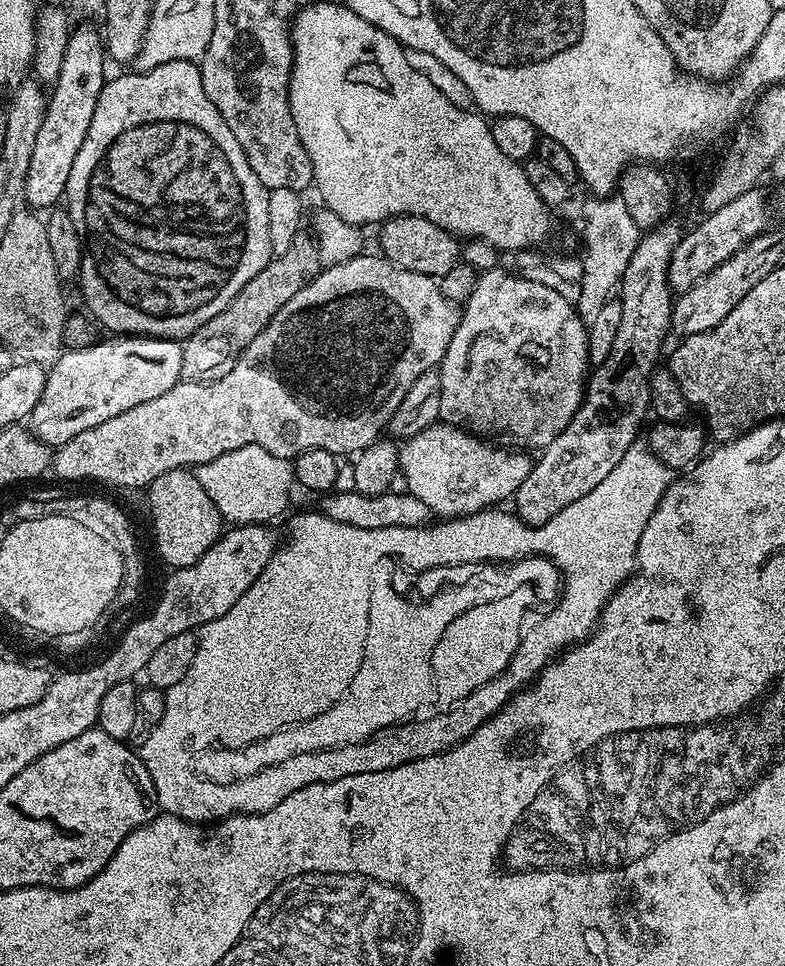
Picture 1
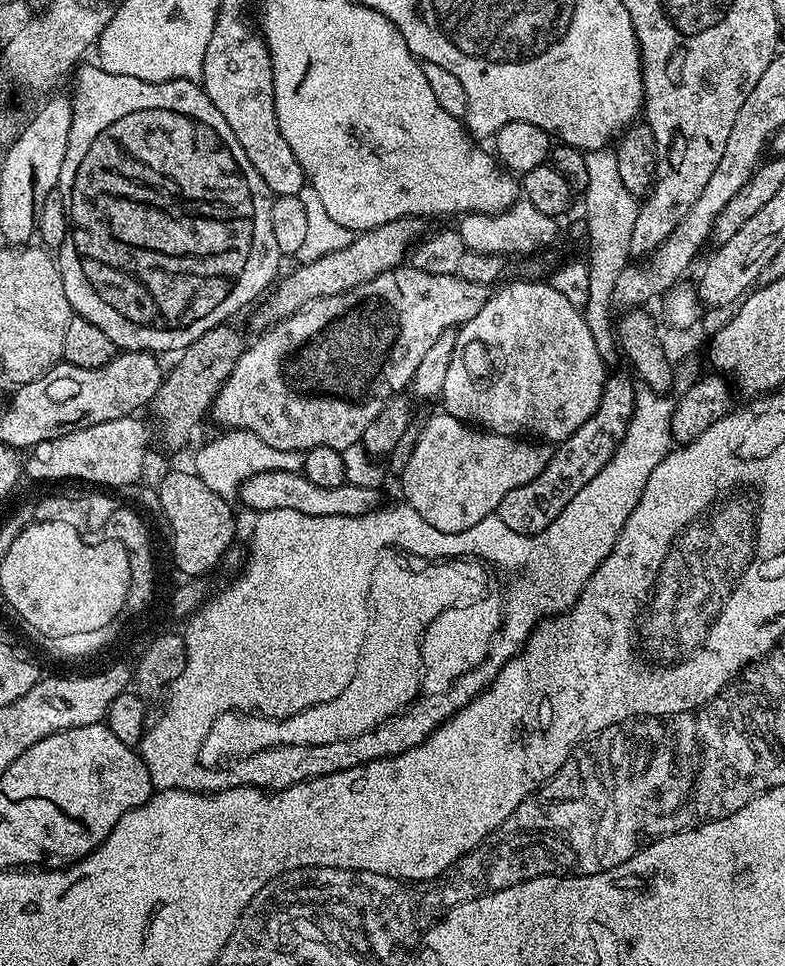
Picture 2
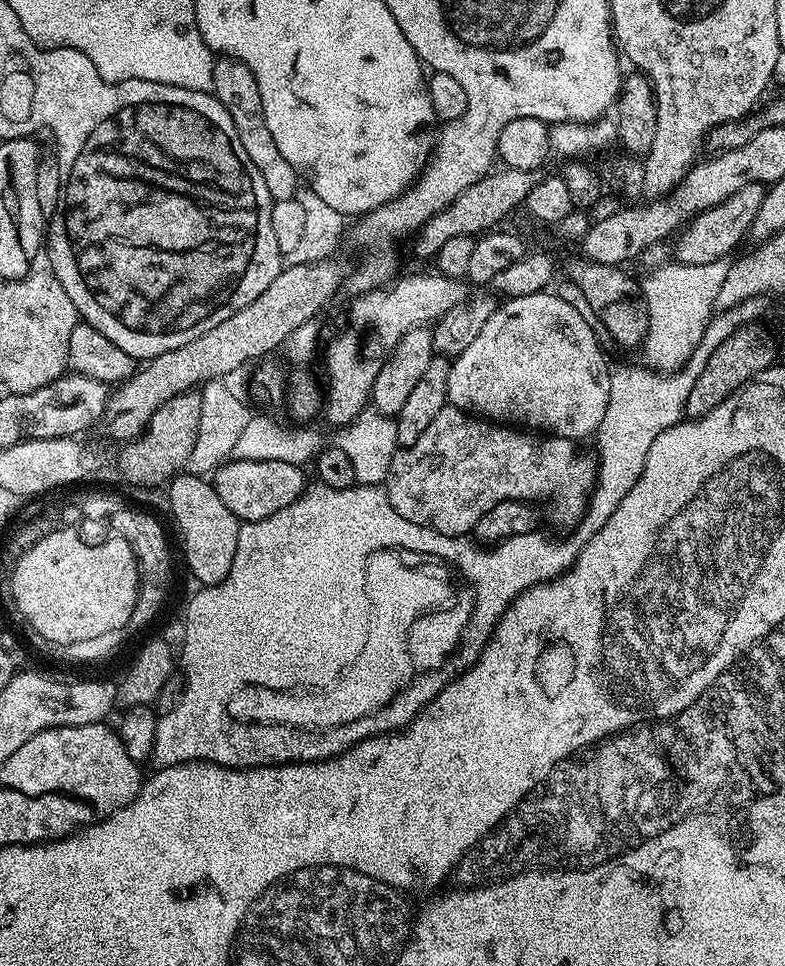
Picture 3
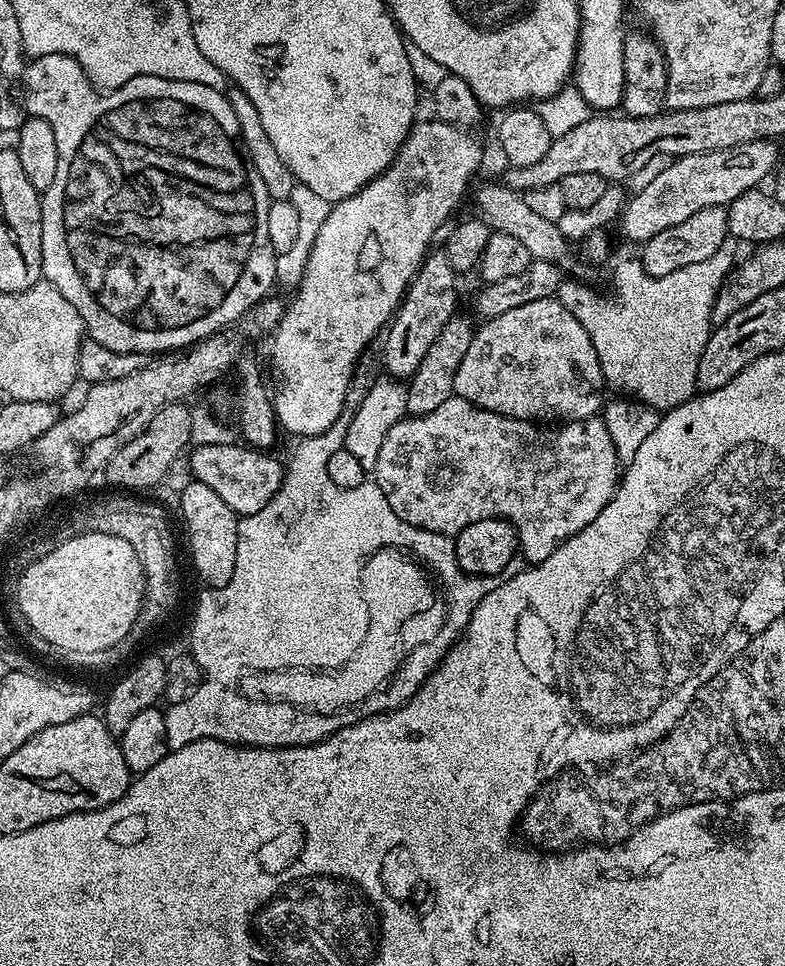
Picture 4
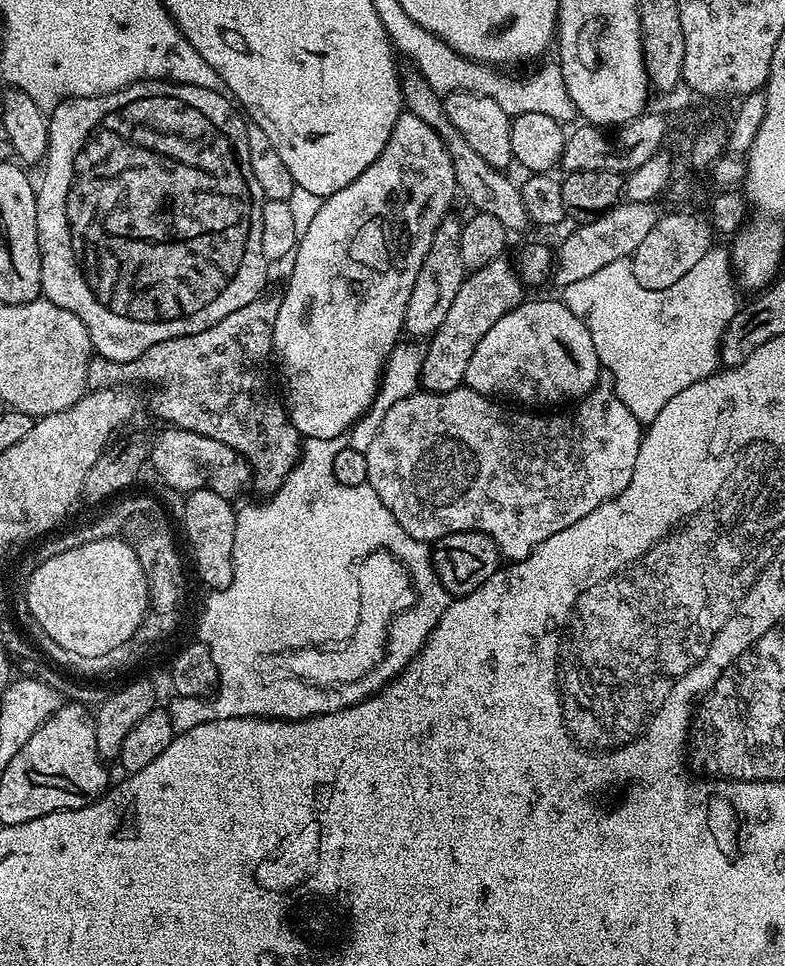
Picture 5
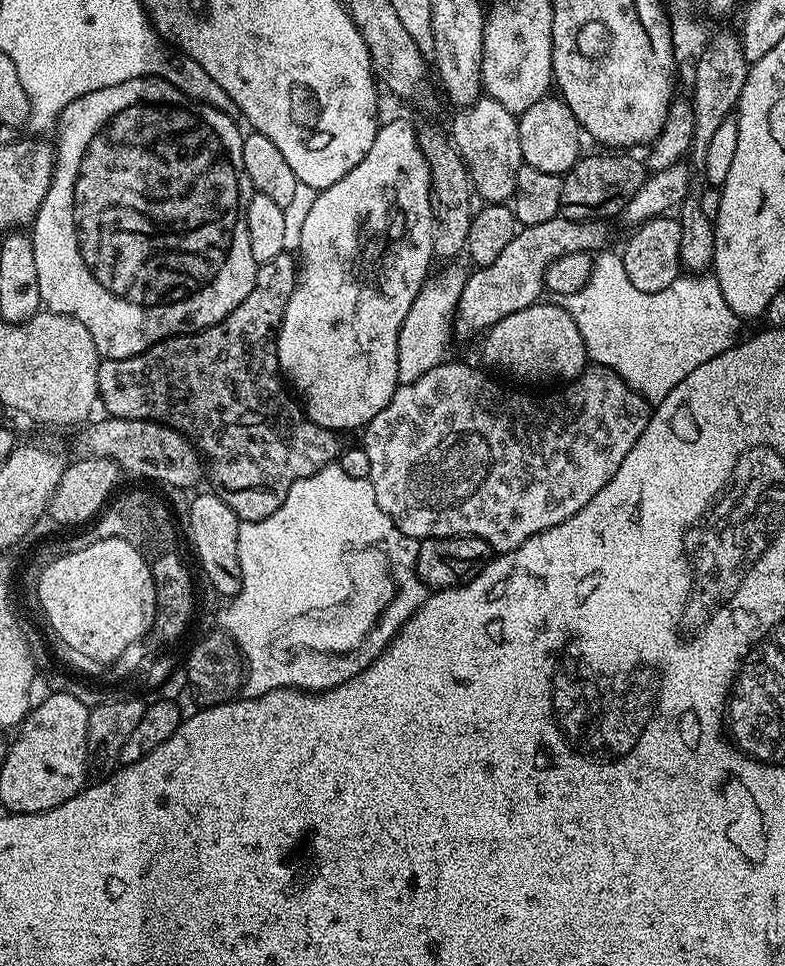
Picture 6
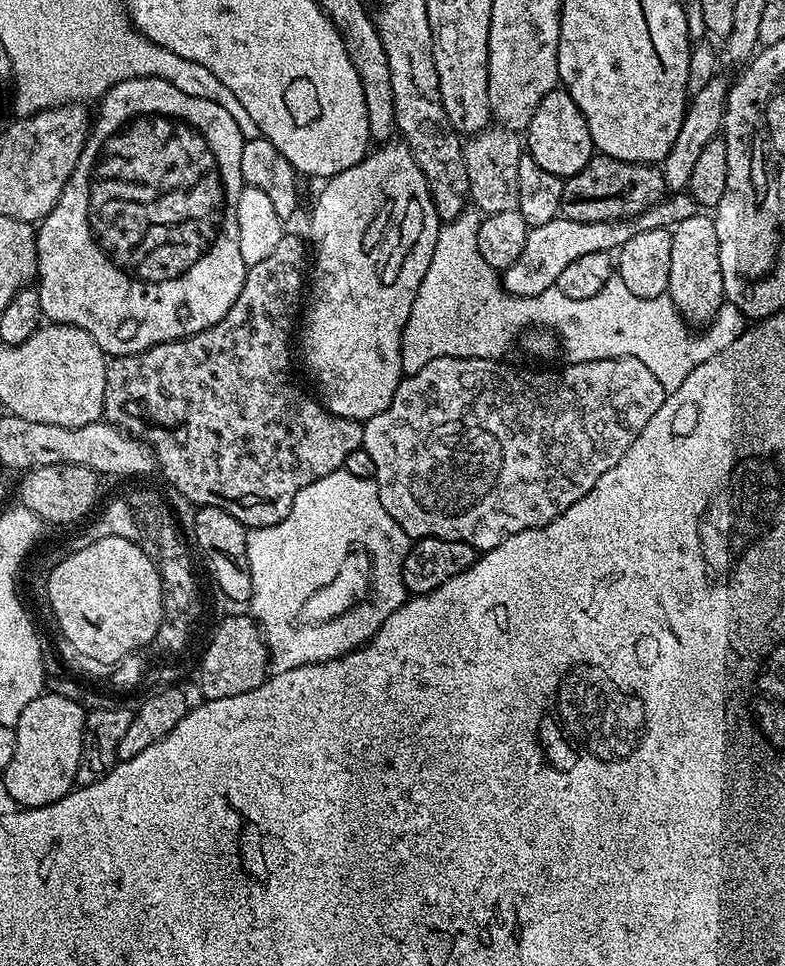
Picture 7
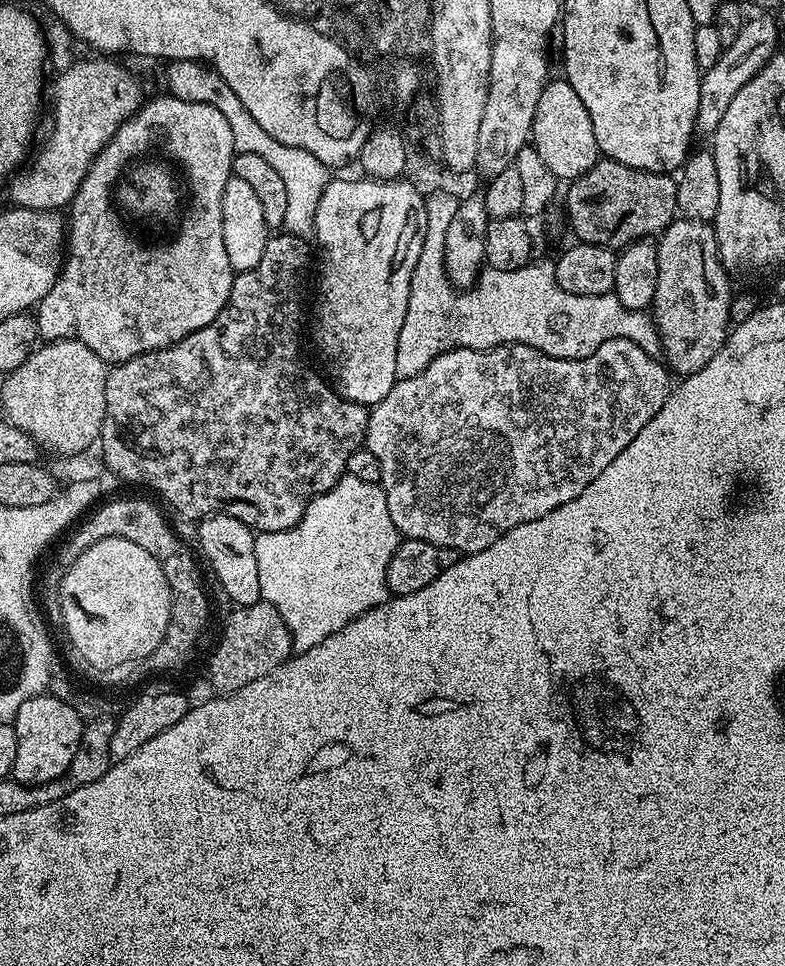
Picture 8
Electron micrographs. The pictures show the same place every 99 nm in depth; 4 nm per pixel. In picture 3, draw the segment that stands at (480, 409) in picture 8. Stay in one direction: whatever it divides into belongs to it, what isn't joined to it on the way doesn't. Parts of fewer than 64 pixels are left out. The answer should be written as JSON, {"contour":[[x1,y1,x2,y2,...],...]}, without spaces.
{"contour":[[447,406,435,415,434,422,430,423,430,426,423,431,422,436,413,445,410,445,409,448,400,448,394,454,386,481,390,506,394,506,394,510,398,510,398,514,402,514,402,518,410,518,410,522,433,528,435,532,441,532,447,536,467,537,475,529,478,518,482,518,482,514,486,514,486,510,494,510,494,506,498,506,498,502,506,502,507,500,522,500,525,502,552,500,553,522,560,528,568,528,564,530,572,530,580,523,581,518,584,516,584,509,588,507,588,497,591,496,593,488,596,487,596,470,598,467,598,460,595,455,589,454,587,456,586,453,579,452,576,448,579,447,573,441,561,436,533,434,528,430,517,430,512,426,501,426,499,423,477,418,475,415,462,411,461,408]]}

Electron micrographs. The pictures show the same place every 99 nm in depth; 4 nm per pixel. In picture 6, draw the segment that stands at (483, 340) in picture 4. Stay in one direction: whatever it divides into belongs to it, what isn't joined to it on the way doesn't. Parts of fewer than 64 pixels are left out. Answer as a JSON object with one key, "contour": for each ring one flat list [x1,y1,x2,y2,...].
{"contour":[[556,302,532,304,524,310,510,314,509,317,502,318,487,330,483,339,485,339,484,360,489,364,487,367,505,372,510,379,517,380,520,384,552,384,548,386,556,386,561,382,571,382,583,374,589,363,588,351,582,342,582,334,578,334,578,326,574,326,574,318,570,318,570,314,566,314,566,310]]}

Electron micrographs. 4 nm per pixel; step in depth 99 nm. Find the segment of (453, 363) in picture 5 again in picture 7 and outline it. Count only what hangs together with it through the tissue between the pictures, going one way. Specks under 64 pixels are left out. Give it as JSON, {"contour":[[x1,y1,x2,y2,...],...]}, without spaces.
{"contour":[[682,191,665,197,654,206,648,207,642,214,634,215,630,219,584,223,561,216,556,217,543,226,529,229,518,260,503,271,503,286,514,296,537,296,543,290,555,287,558,276,566,270,567,264,574,262,575,259,587,254,617,251,643,231,671,229,678,222,699,215,699,212,699,204,694,202,694,198,687,191]]}

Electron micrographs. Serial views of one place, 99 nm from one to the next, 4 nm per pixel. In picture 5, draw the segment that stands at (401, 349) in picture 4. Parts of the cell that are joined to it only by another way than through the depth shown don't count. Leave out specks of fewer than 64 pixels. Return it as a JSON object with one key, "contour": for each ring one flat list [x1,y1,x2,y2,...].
{"contour":[[449,214,438,226,434,234,434,242,430,244,426,259,418,272,417,281,411,290,410,301,407,303,404,329,407,335,416,340,432,336,437,328,444,322,444,318,455,299,460,286,463,284,468,269,462,262,461,242,464,229,461,217]]}

